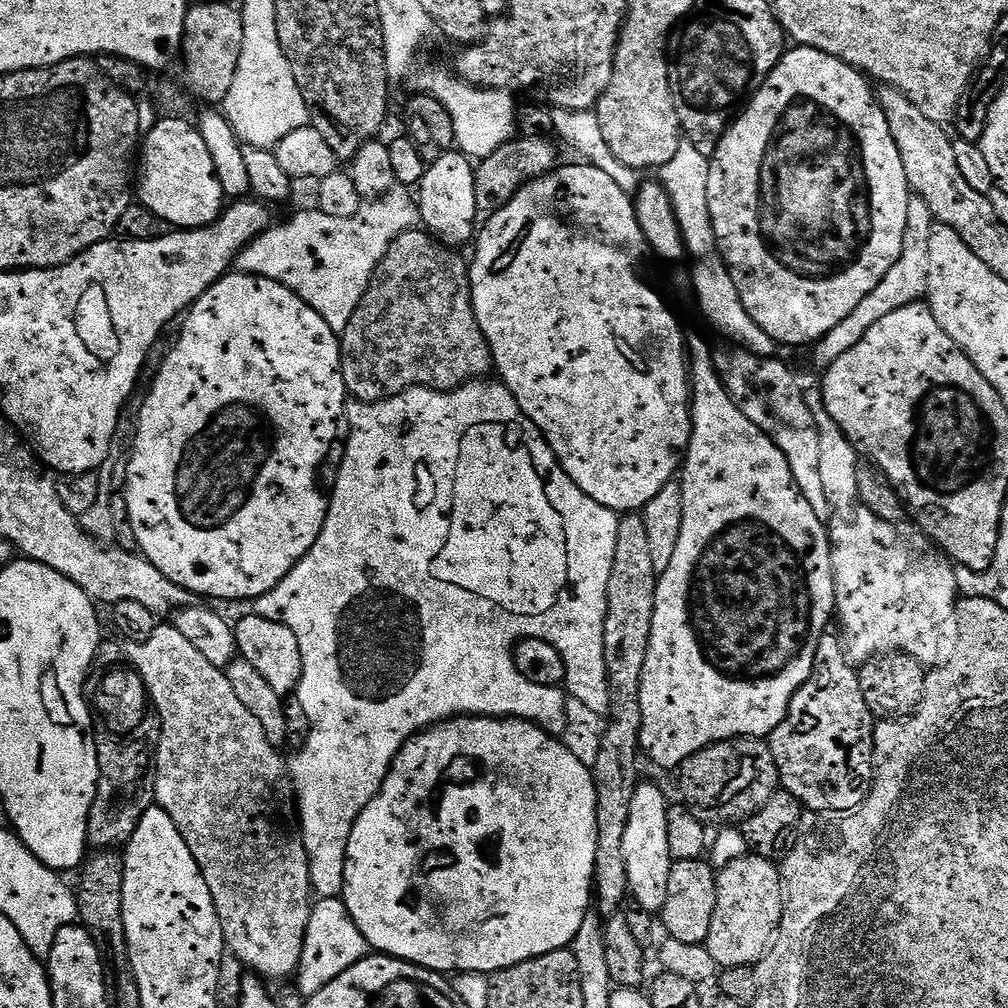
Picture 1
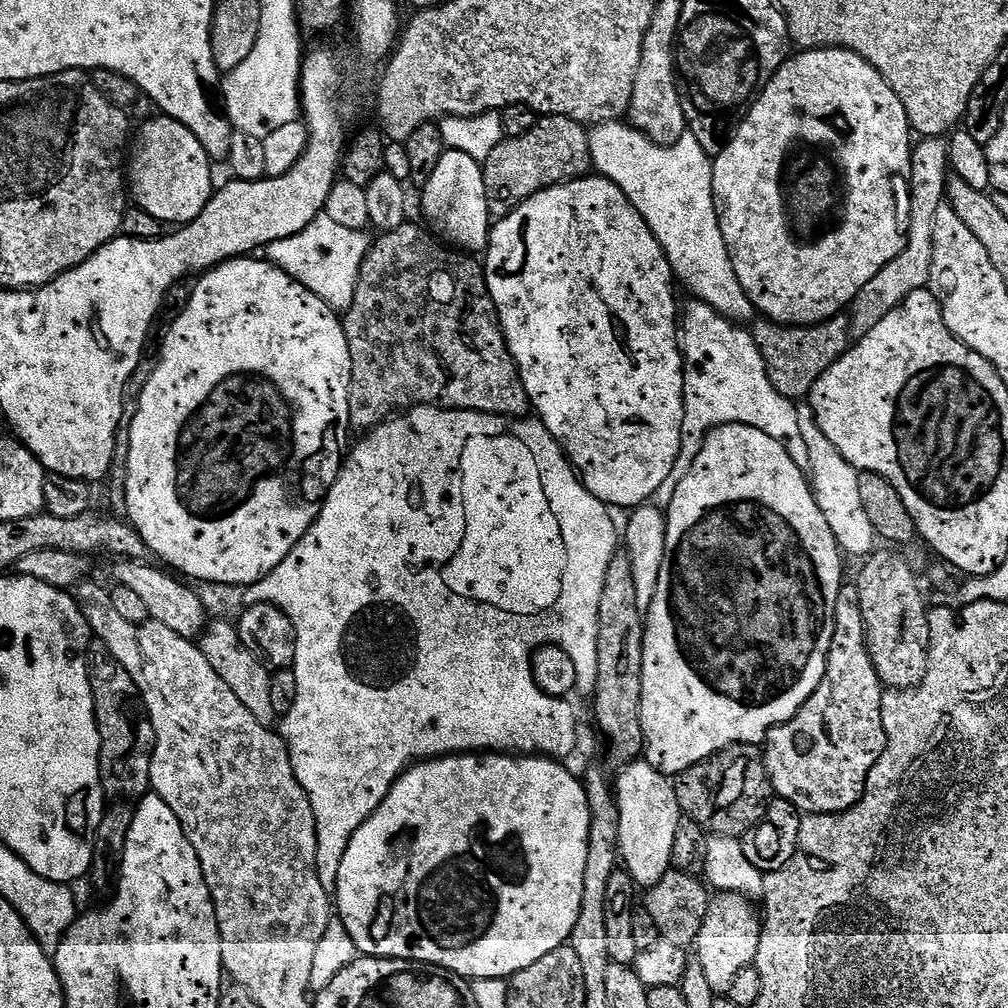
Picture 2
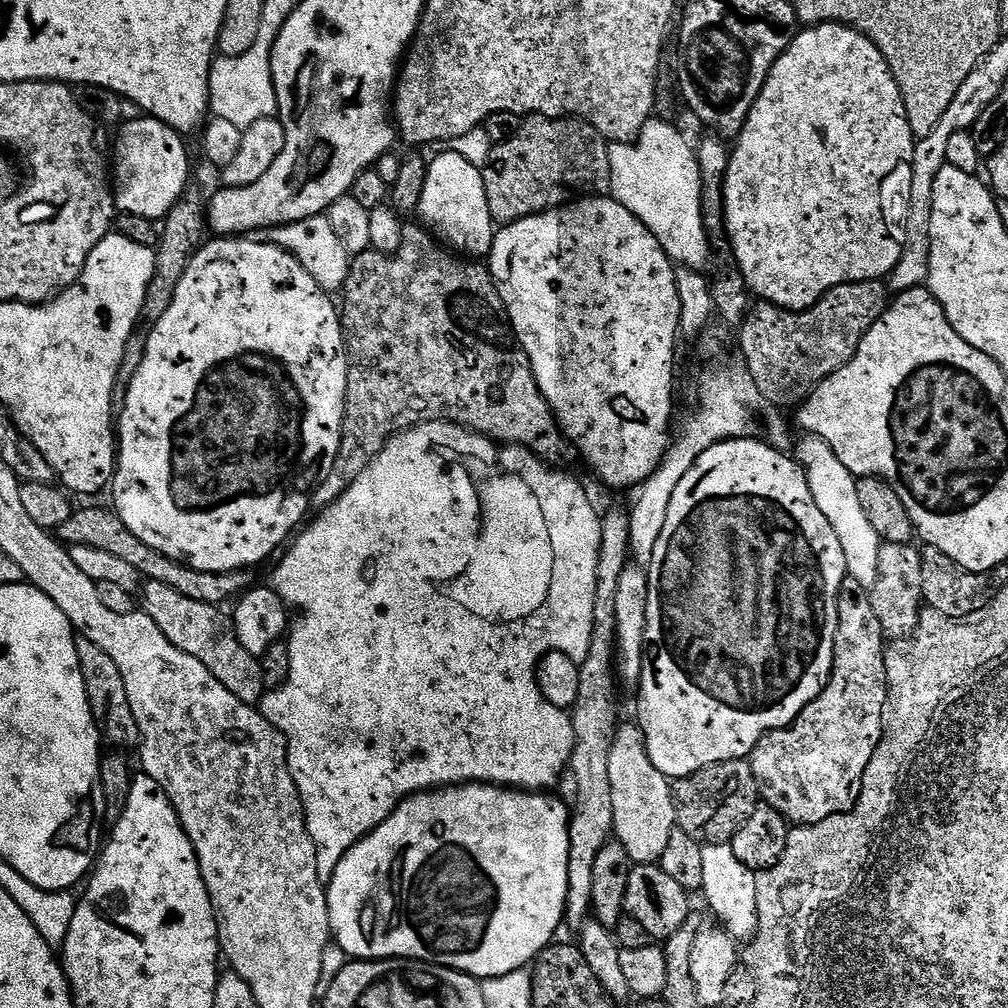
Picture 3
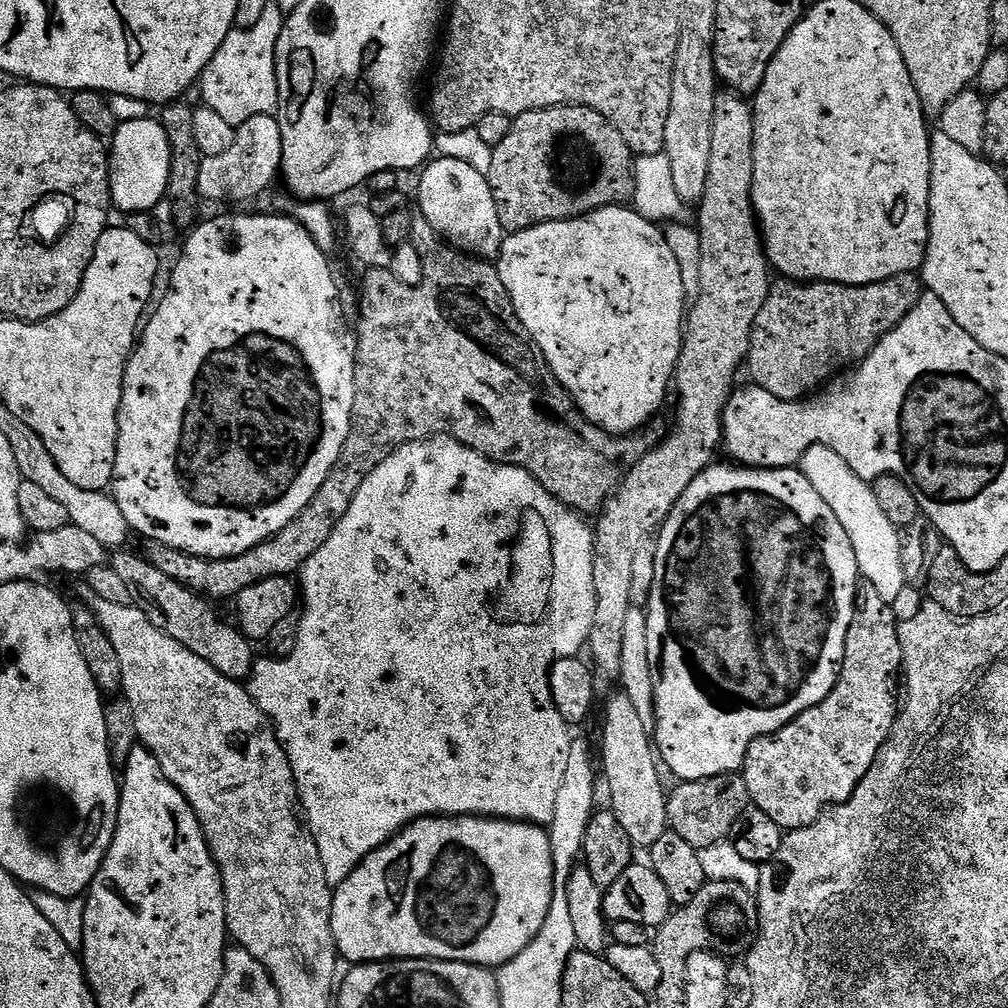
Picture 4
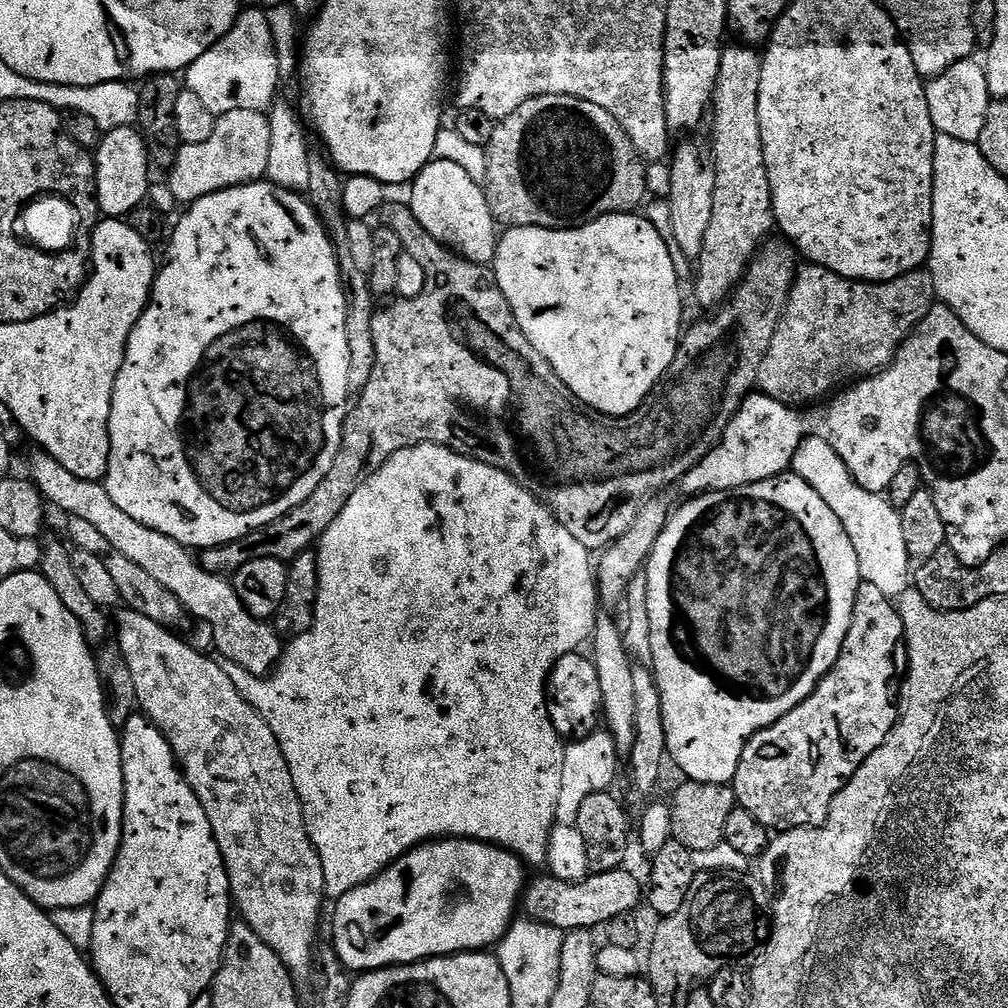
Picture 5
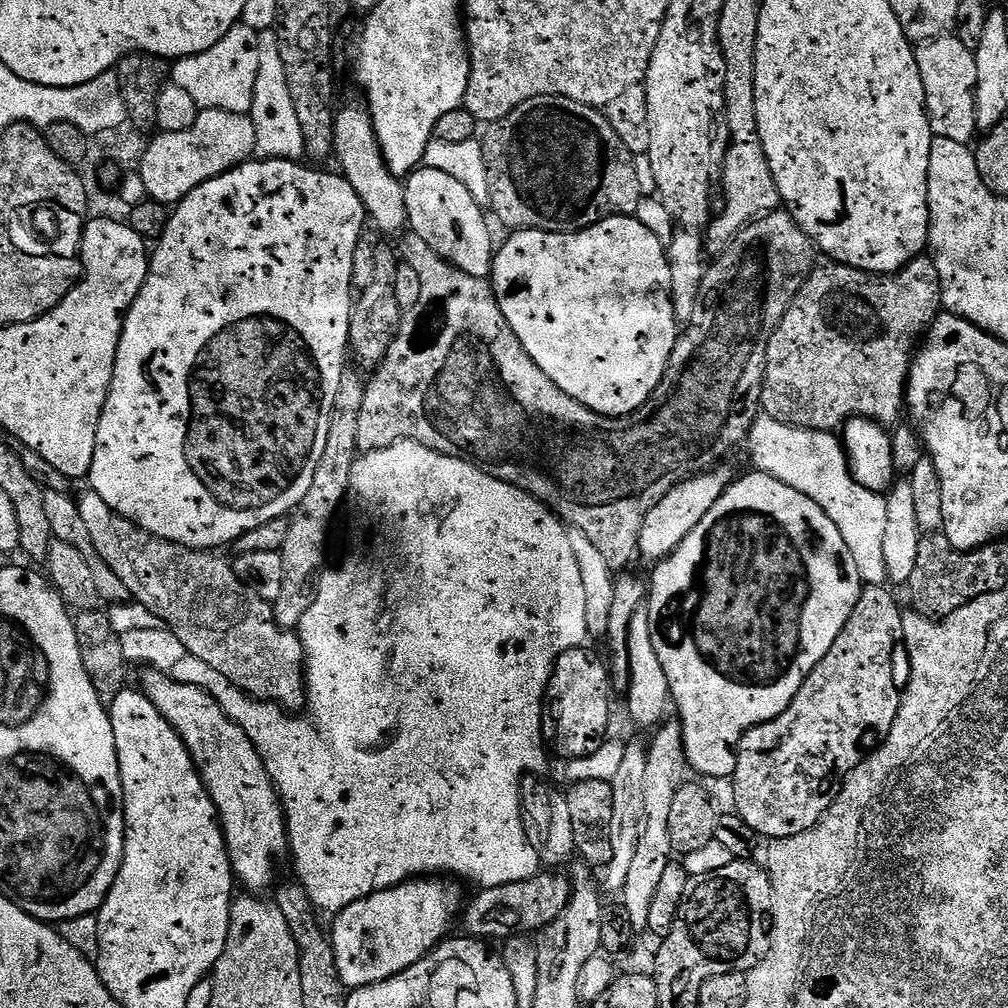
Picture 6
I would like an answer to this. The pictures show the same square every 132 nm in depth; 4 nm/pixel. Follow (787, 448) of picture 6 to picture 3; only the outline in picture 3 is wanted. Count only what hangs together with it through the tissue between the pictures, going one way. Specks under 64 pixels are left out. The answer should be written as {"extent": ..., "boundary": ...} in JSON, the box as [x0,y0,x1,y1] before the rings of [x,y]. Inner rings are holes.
{"extent":[794,434,880,581],"boundary":[[[808,434],[805,440],[794,451],[795,459],[803,468],[808,485],[818,502],[819,509],[826,514],[830,526],[834,526],[834,534],[838,534],[838,542],[842,542],[842,550],[846,554],[848,576],[856,580],[875,581],[880,575],[880,535],[870,524],[866,510],[862,508],[862,498],[858,498],[858,480],[842,462],[838,462],[838,454],[822,438]]]}

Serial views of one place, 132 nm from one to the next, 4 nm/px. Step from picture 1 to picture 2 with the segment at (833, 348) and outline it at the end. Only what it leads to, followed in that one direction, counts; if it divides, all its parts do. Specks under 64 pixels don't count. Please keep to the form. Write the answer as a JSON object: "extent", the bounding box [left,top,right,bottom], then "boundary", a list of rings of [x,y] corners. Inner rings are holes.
{"extent":[850,138,949,338],"boundary":[[[944,138],[921,139],[913,147],[912,169],[908,175],[908,185],[910,186],[908,241],[902,254],[898,254],[898,258],[894,258],[894,262],[882,266],[882,270],[878,270],[878,274],[874,274],[874,278],[870,278],[870,282],[866,282],[866,286],[862,286],[862,290],[852,301],[850,305],[850,332],[853,337],[859,338],[870,334],[870,330],[874,330],[874,326],[878,326],[878,322],[882,322],[882,318],[886,318],[886,314],[890,314],[890,310],[894,310],[899,304],[906,302],[906,298],[910,298],[910,294],[914,294],[914,290],[929,287],[932,279],[932,263],[934,262],[934,222],[938,218],[938,206],[942,206],[946,202],[949,179],[948,140]]]}

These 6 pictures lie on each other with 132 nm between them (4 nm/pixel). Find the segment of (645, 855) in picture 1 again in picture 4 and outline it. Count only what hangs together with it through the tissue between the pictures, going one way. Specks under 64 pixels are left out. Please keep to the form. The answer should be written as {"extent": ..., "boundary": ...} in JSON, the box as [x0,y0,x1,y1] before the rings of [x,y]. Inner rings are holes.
{"extent":[598,690,669,849],"boundary":[[[620,690],[616,696],[607,697],[608,705],[604,708],[604,734],[600,738],[600,750],[598,746],[598,756],[604,759],[604,776],[608,779],[608,792],[612,795],[610,810],[622,822],[626,834],[630,834],[633,845],[637,849],[651,849],[658,838],[662,838],[664,832],[669,831],[668,827],[668,798],[669,793],[664,792],[664,784],[660,781],[661,765],[658,763],[657,753],[654,751],[654,740],[650,735],[650,729],[642,726],[642,717],[636,712],[631,704],[630,698]]]}

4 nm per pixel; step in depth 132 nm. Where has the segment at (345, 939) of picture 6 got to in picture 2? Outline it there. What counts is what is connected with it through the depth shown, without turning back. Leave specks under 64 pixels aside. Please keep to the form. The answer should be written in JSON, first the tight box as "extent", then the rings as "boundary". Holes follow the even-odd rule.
{"extent":[334,752,590,982],"boundary":[[[466,752],[451,756],[438,756],[435,760],[422,760],[413,764],[396,779],[391,790],[386,794],[386,798],[378,806],[378,810],[374,810],[374,814],[370,818],[366,818],[366,822],[362,822],[362,826],[358,826],[354,838],[350,838],[350,842],[346,846],[346,854],[342,854],[342,867],[338,869],[334,904],[338,909],[339,919],[343,920],[346,930],[350,930],[350,938],[354,938],[357,953],[390,960],[416,960],[420,964],[433,964],[435,968],[445,968],[447,972],[455,972],[456,975],[463,976],[469,982],[482,978],[498,978],[499,980],[511,978],[518,970],[526,970],[526,966],[534,966],[534,962],[538,962],[538,958],[546,958],[546,954],[550,954],[550,950],[558,950],[562,945],[571,941],[574,922],[578,922],[578,910],[582,910],[582,882],[586,878],[586,850],[589,838],[590,802],[586,802],[583,779],[570,774],[570,771],[564,768],[559,759],[535,754],[515,756],[512,754]]]}

